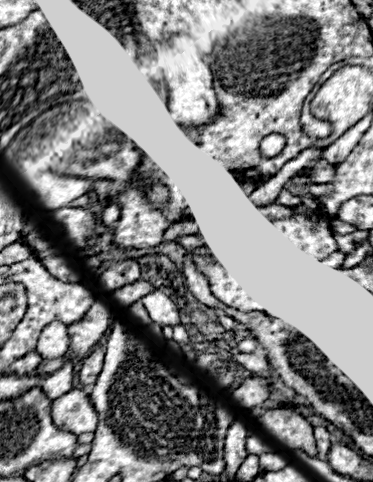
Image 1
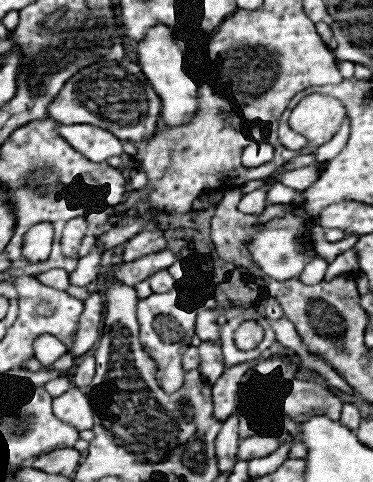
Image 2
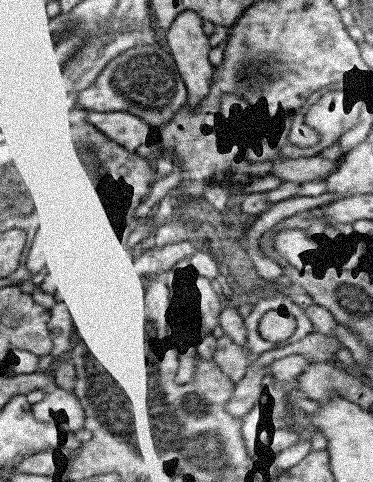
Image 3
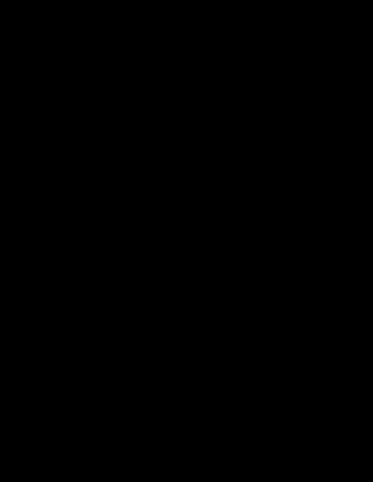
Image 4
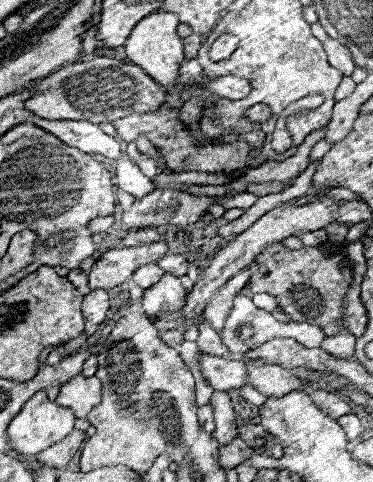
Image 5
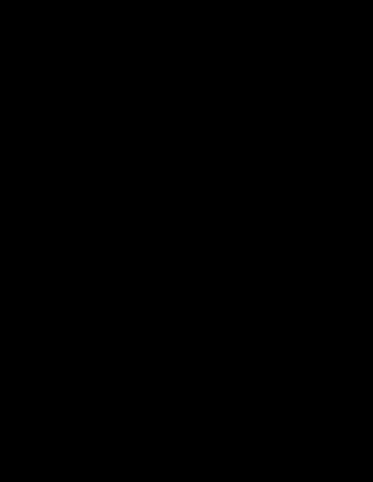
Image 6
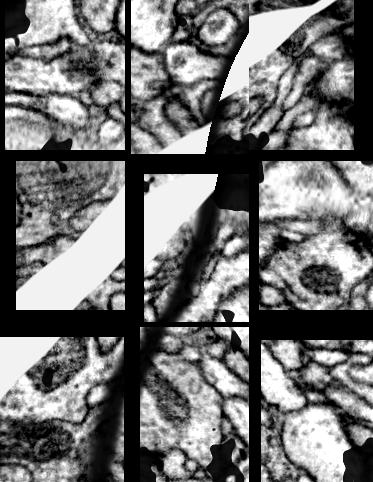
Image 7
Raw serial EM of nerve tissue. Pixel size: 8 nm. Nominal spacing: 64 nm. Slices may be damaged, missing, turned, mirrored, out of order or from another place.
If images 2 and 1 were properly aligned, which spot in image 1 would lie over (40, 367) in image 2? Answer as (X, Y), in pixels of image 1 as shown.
(43, 365)

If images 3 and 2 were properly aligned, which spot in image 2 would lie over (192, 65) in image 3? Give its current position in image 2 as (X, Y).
(165, 73)

